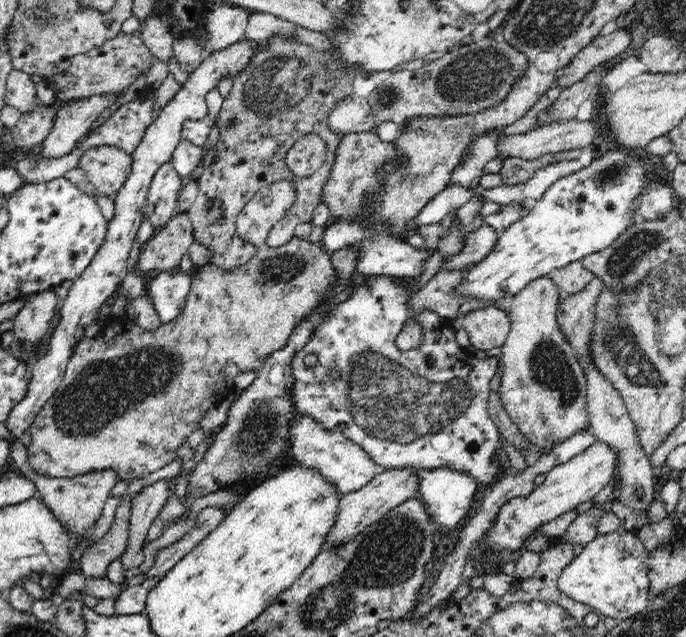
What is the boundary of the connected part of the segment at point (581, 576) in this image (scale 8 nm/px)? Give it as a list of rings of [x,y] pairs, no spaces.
[[[622,526],[616,532],[600,534],[584,545],[584,550],[578,554],[564,568],[557,580],[558,590],[576,602],[595,608],[600,615],[615,618],[617,621],[632,619],[632,617],[644,609],[649,608],[649,578],[645,572],[644,560],[648,558],[648,552],[642,542],[636,536],[635,531],[626,531]]]

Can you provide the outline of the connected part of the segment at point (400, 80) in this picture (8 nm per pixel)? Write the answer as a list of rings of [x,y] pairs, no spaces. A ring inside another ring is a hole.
[[[484,38],[480,42],[450,48],[439,59],[430,64],[420,64],[420,68],[404,68],[392,72],[392,75],[381,82],[367,98],[372,114],[378,123],[394,122],[402,125],[406,120],[418,116],[458,116],[458,114],[476,114],[486,108],[500,104],[516,84],[516,80],[528,69],[528,57],[506,41],[497,38]]]

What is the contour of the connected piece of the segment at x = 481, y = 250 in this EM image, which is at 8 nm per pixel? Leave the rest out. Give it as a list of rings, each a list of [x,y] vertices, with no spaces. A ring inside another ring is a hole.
[[[487,224],[466,233],[463,249],[455,255],[446,255],[443,268],[446,270],[463,270],[468,267],[468,264],[483,259],[492,250],[499,236],[500,234],[495,231],[495,228]]]

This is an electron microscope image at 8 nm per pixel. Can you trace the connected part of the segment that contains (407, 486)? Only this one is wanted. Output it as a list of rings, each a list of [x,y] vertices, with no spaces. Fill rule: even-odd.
[[[405,467],[402,469],[385,470],[378,474],[373,480],[370,480],[366,486],[360,490],[341,495],[337,506],[337,513],[331,531],[326,537],[324,551],[331,549],[340,549],[348,542],[353,542],[354,538],[361,534],[368,525],[376,520],[381,520],[390,510],[418,495],[418,469],[414,467]]]

